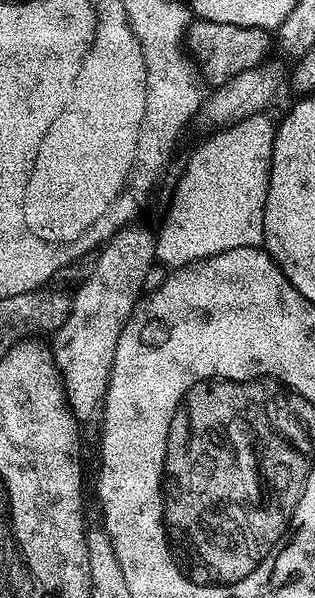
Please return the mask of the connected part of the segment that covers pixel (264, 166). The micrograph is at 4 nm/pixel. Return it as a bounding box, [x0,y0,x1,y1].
[155,114,276,270]

